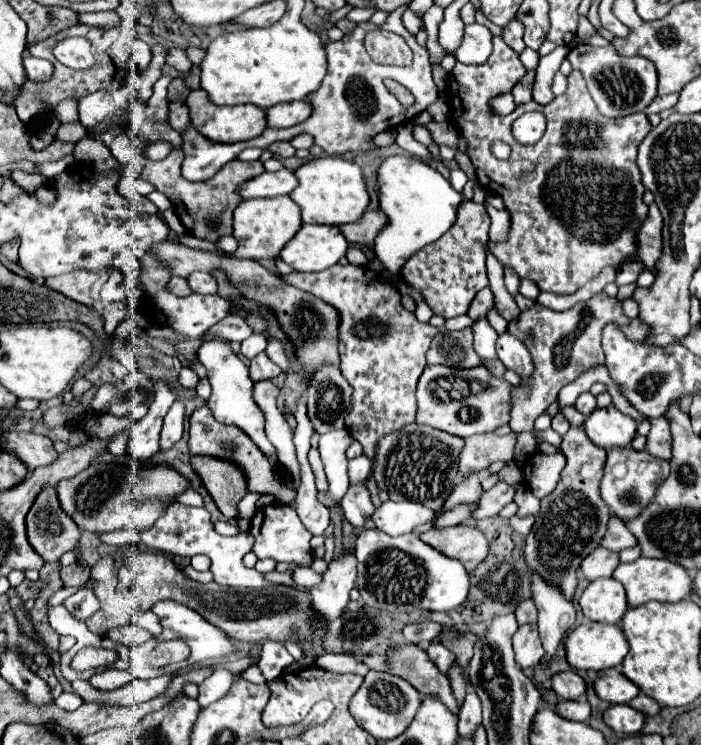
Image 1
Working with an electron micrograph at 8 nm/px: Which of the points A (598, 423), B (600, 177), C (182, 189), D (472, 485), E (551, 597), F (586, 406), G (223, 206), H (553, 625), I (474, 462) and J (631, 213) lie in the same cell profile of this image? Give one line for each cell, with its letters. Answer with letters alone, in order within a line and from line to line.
A
B J
C G
D
E H
F
I

